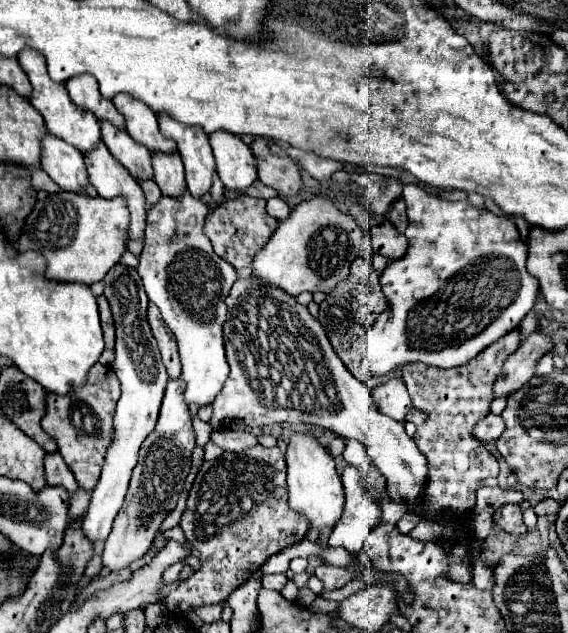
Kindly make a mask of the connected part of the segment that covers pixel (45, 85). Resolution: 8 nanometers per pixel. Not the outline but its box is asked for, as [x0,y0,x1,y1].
[17,52,101,154]

